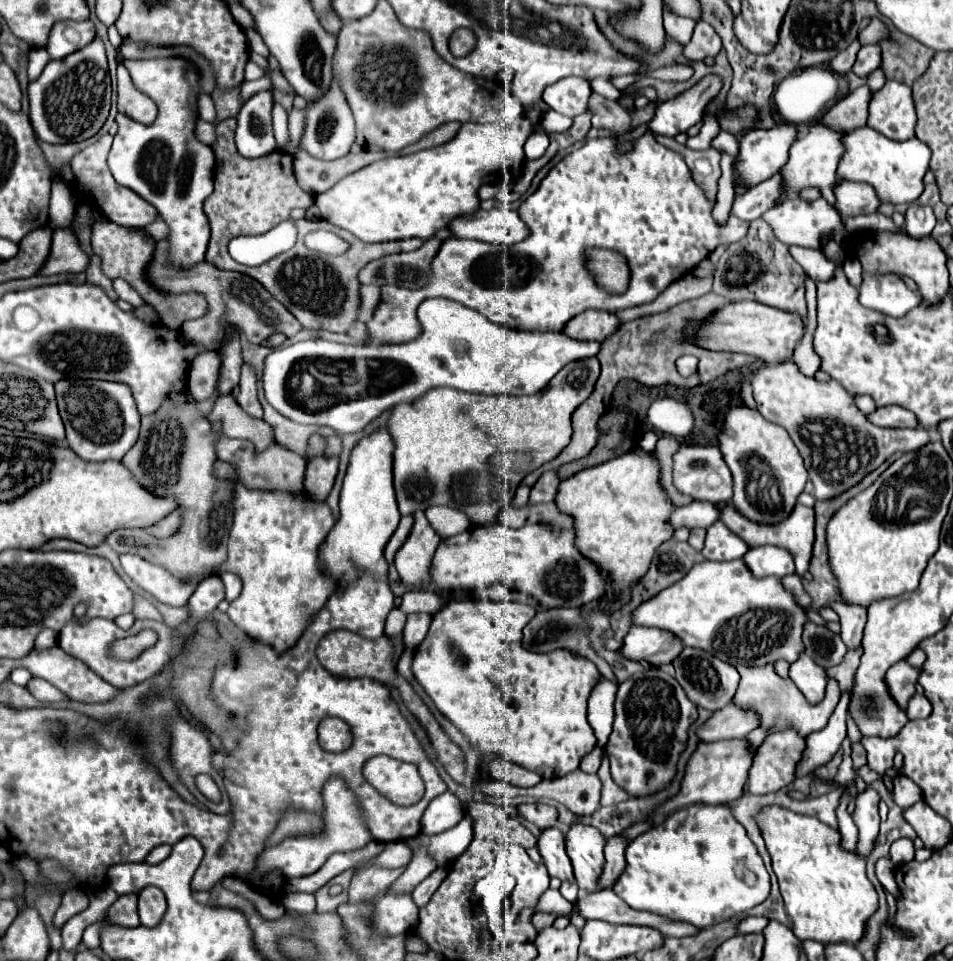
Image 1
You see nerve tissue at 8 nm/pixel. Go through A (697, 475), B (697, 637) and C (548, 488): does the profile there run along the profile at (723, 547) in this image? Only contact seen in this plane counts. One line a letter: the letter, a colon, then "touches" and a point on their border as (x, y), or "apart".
A: apart
B: touches (722, 560)
C: apart

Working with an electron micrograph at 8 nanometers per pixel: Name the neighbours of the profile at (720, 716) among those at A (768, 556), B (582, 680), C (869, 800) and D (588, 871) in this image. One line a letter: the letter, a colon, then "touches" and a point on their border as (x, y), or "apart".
A: apart
B: apart
C: apart
D: apart

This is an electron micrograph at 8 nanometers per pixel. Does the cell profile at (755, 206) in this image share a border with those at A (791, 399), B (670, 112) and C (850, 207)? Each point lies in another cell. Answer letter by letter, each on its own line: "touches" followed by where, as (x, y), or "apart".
A: apart
B: apart
C: apart

